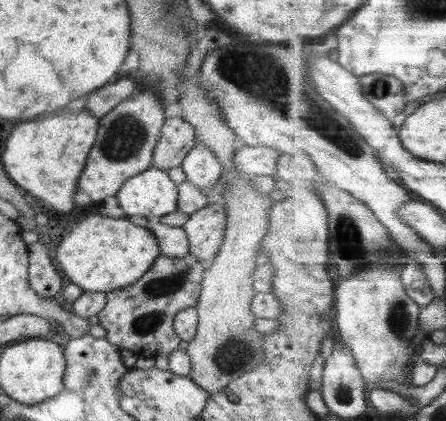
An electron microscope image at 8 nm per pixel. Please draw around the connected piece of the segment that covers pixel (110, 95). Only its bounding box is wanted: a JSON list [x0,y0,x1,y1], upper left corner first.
[85,74,137,118]

